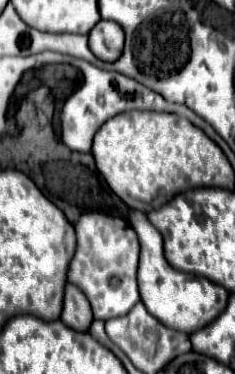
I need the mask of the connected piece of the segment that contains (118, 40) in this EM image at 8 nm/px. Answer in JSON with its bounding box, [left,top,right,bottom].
[89,20,123,62]

